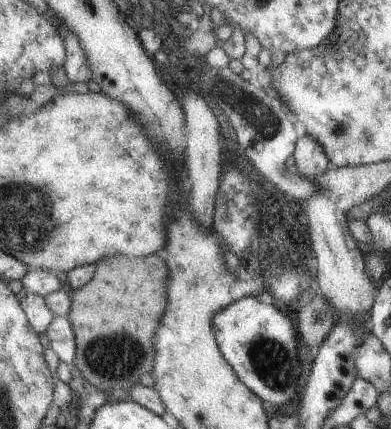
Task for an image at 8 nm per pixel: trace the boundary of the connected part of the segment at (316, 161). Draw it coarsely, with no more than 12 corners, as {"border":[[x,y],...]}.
{"border":[[304,134],[293,153],[298,171],[309,180],[333,167],[318,138]]}

